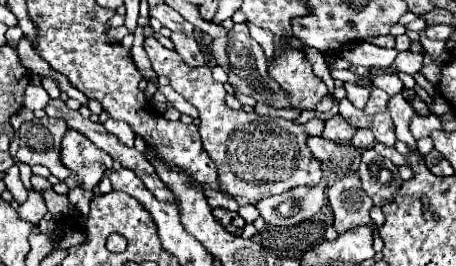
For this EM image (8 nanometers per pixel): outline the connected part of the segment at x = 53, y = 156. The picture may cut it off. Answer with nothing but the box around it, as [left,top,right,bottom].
[16,116,68,180]

